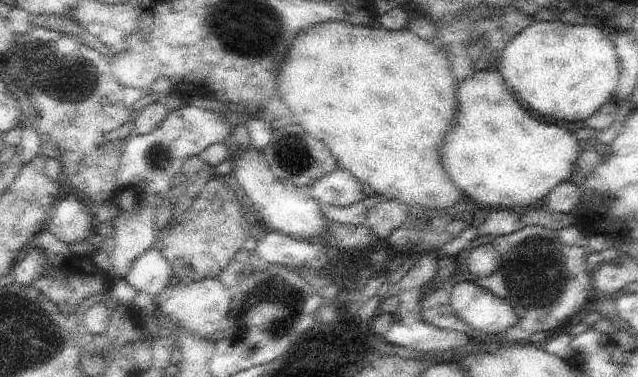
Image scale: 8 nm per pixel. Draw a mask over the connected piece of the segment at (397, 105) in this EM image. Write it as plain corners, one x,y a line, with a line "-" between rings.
330,21
330,23
322,23
306,33
300,35
300,39
294,39
294,45
290,45
288,53
286,53
286,61
280,67
278,73
278,93
282,97
282,101
286,103
286,107
292,113
292,123
298,123
300,127
306,129
308,135
324,141
324,145
328,147
328,151
332,153
332,157
338,163
338,169
346,169
350,171
360,183
368,183
374,191
374,195
384,195
388,201
398,201
398,203
406,203
408,207
428,207
428,209
436,209
436,211
444,211
454,207
456,203
464,201
466,195
464,191
450,179
450,175
446,173
446,167
440,161
440,145
442,141
446,143
446,137
450,135
452,127
454,127
454,113
456,113
456,103
458,103
458,79
454,79
452,73
452,63
448,59
448,55
436,47
432,41
424,41
420,37
416,37
408,27
400,29
400,31
388,31
384,27
372,29
372,27
356,27
356,25
348,25
342,21

